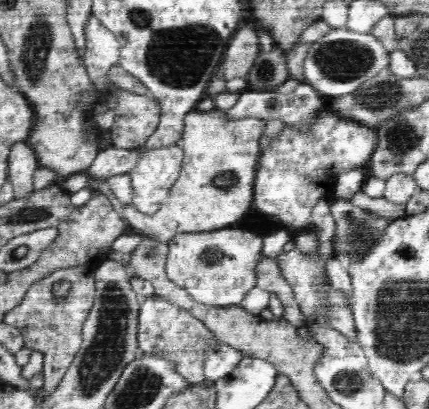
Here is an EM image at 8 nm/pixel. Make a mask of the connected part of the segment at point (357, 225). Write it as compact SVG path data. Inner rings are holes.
M334 200L331 213L336 223L333 245L336 253L349 258L364 258L376 242L384 236L384 230L394 219L370 218L367 211L355 210L351 201Z

